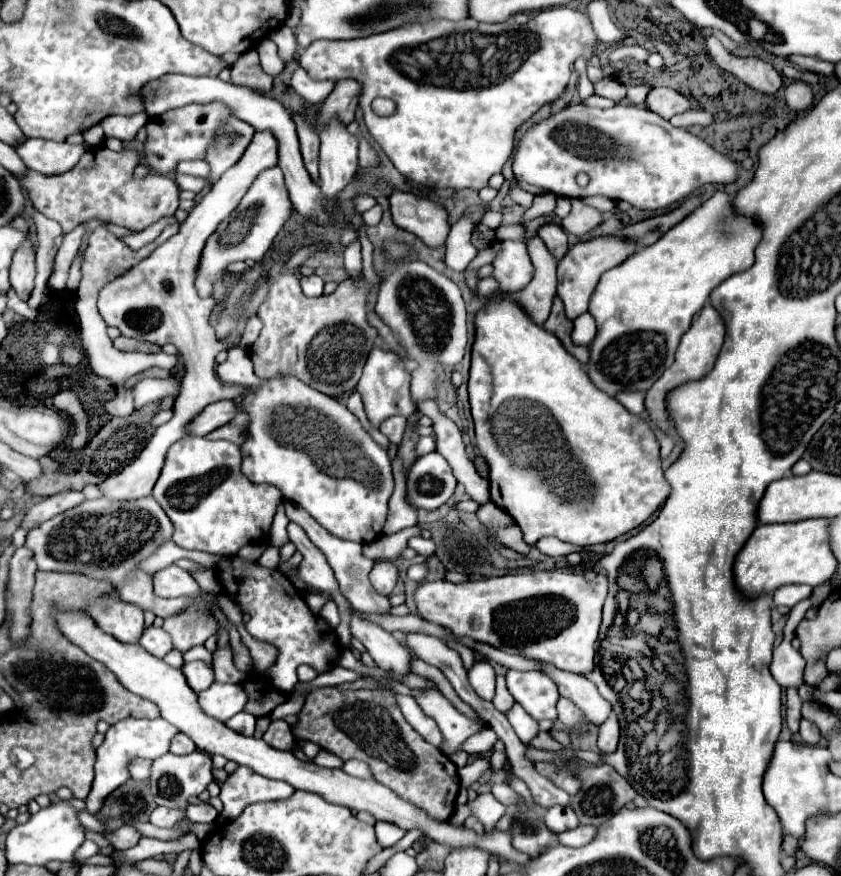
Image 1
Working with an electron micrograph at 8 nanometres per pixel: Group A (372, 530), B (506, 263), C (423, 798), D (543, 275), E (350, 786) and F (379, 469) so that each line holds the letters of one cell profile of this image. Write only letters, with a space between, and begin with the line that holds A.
A F
B
C
D
E

